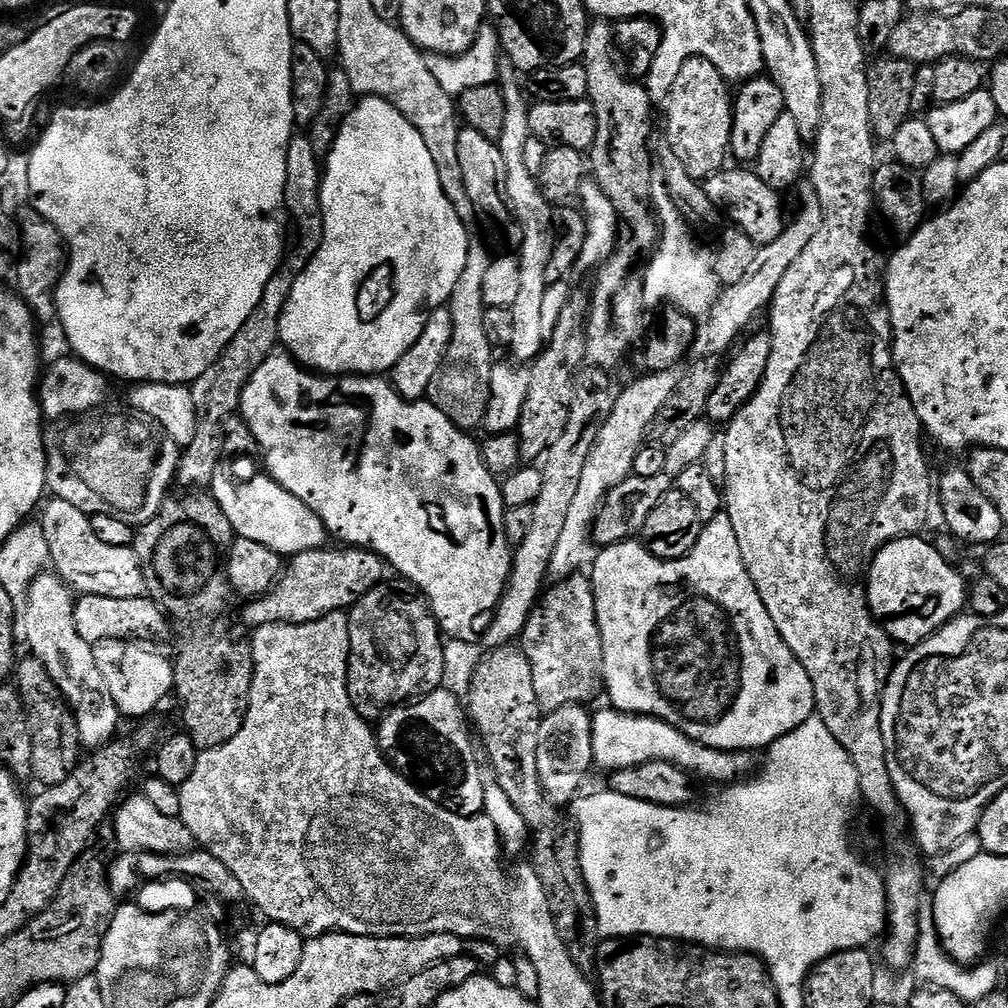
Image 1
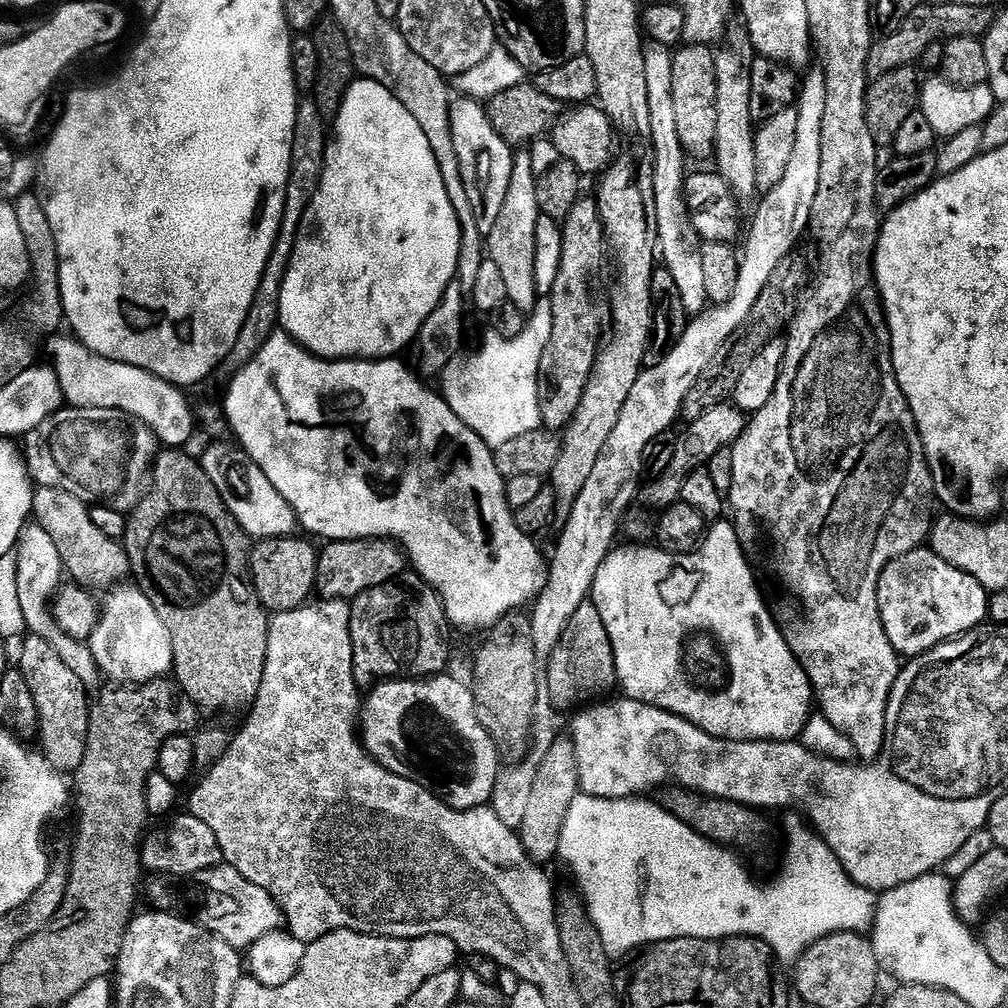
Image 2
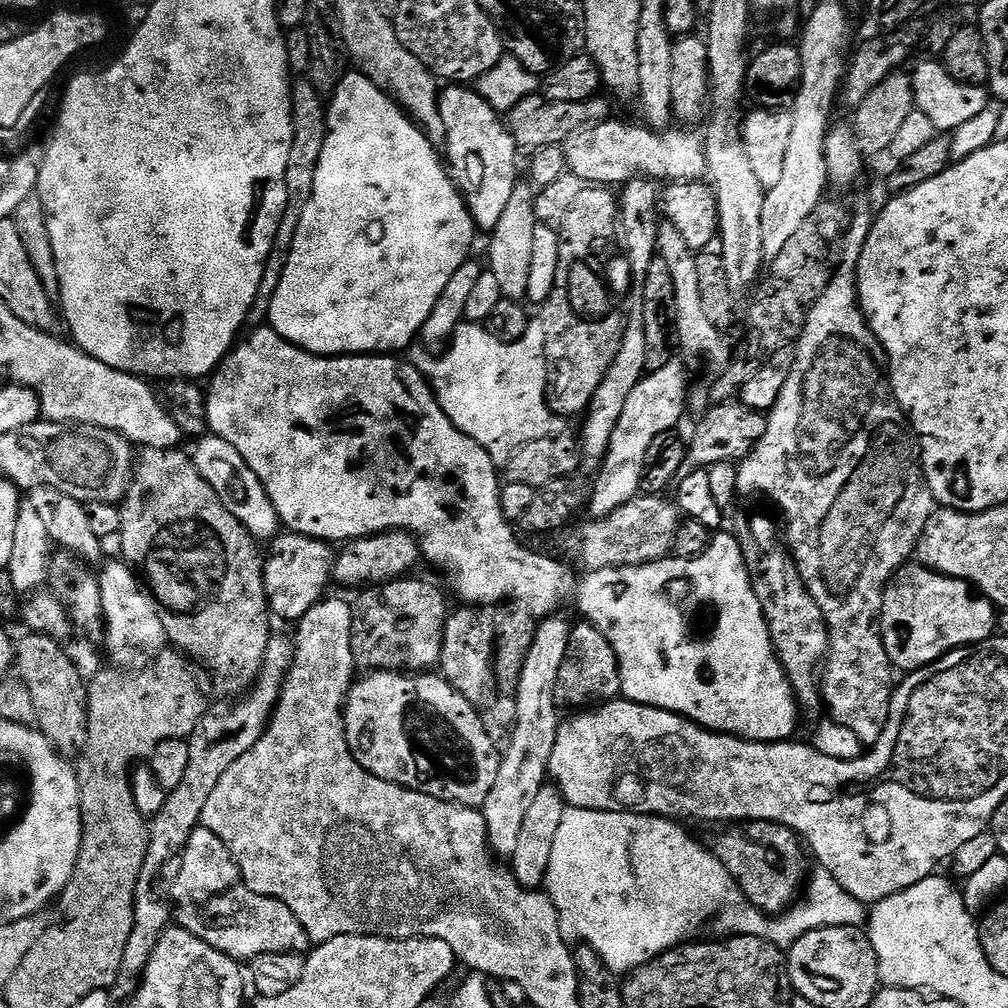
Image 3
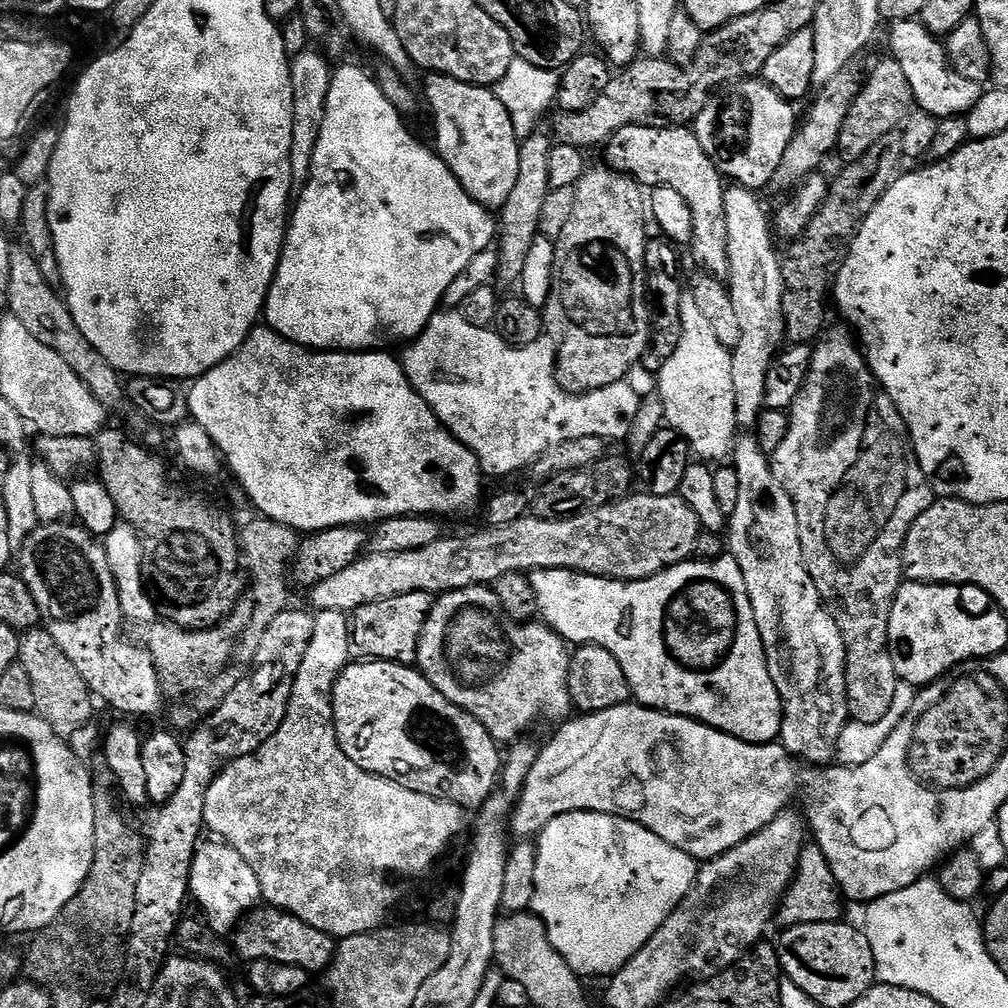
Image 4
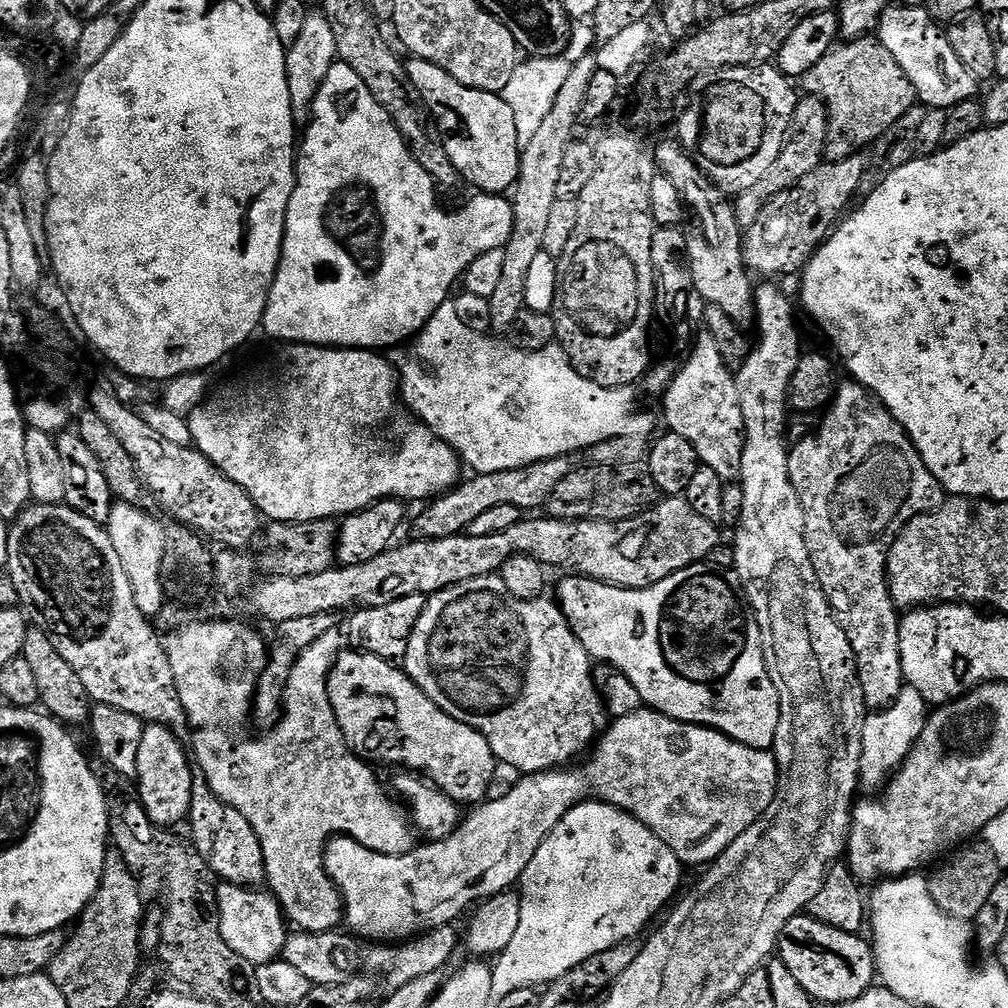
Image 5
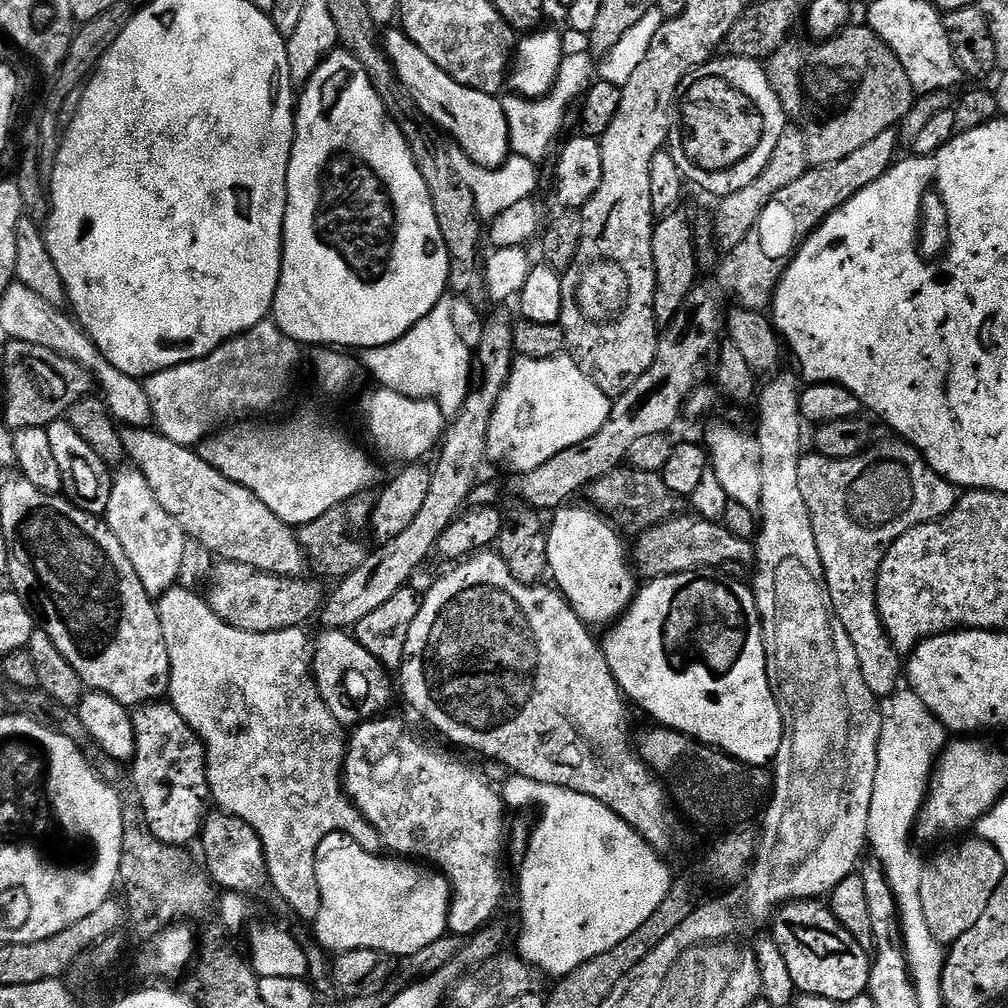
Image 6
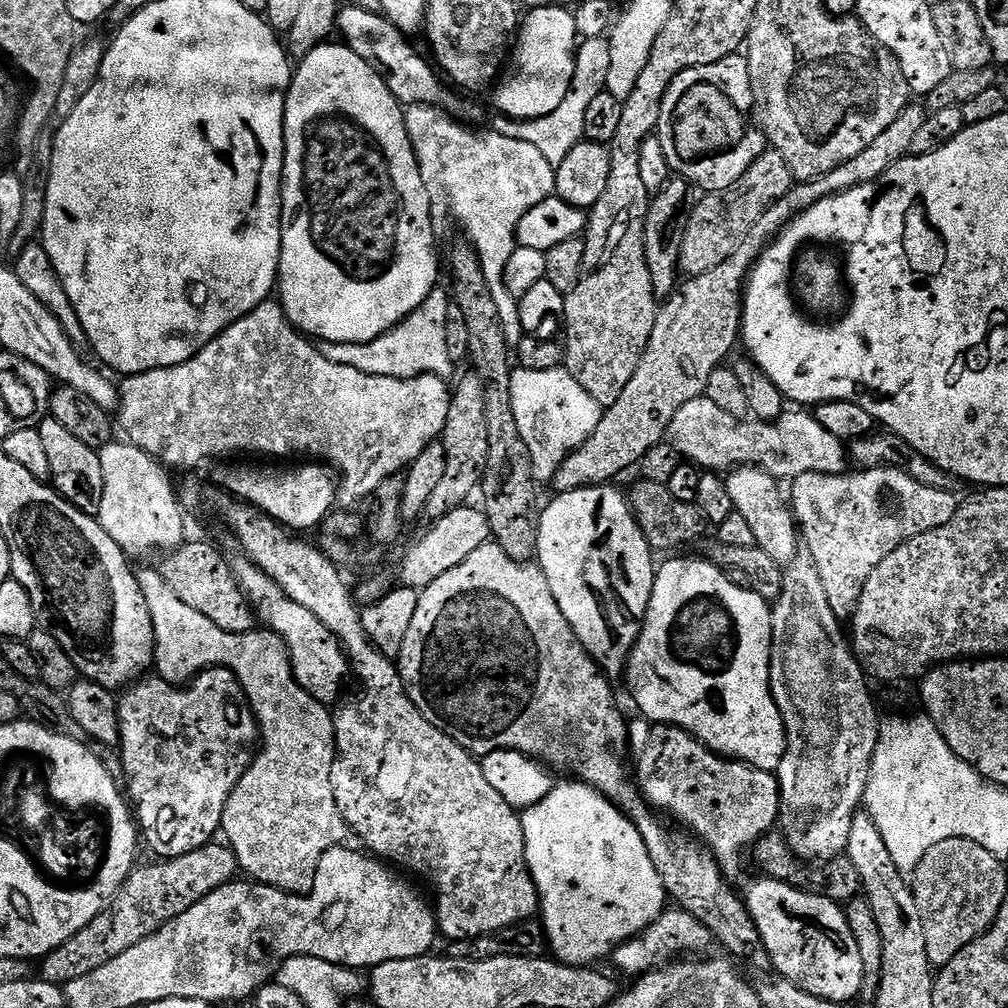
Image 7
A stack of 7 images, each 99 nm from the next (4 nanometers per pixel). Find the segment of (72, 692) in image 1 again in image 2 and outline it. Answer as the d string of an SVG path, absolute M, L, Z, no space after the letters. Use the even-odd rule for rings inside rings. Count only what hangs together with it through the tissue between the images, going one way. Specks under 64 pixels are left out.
M29 522L22 530L15 552L17 554L18 597L19 605L22 606L24 628L31 635L45 640L58 654L58 658L62 658L65 666L84 683L85 689L92 690L92 687L102 680L102 673L94 662L94 654L89 650L87 643L70 638L64 633L56 625L56 619L52 616L52 603L66 576L64 563L58 554L58 546L54 546L54 538L50 538L50 534L46 534L46 530L42 530L40 524Z

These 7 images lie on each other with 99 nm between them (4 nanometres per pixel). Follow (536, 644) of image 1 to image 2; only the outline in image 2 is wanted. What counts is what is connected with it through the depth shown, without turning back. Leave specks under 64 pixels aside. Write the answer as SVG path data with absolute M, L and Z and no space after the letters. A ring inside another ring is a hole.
M585 602L574 610L556 648L551 651L547 660L546 696L560 708L572 708L575 704L584 706L589 702L599 701L607 697L604 695L612 687L617 687L616 659L610 634L606 634L606 622L602 622L602 614L598 614L595 604L591 602Z

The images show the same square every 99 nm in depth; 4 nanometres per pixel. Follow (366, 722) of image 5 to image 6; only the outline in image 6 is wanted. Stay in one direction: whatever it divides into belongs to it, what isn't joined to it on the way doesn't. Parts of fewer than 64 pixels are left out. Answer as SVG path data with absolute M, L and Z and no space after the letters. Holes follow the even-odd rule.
M324 630L320 634L314 640L312 676L330 714L342 726L355 726L379 717L392 700L392 688L394 692L393 681L392 684L388 681L389 673L369 654L366 646L356 641L355 635L344 630Z

